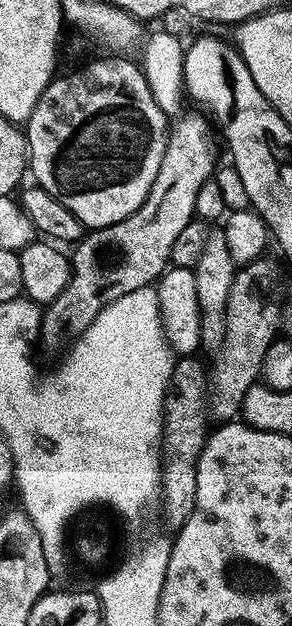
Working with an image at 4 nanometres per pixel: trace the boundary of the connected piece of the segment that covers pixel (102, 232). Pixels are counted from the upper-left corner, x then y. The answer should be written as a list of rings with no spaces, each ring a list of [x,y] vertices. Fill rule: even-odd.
[[[184,111],[168,131],[165,154],[161,158],[161,170],[157,170],[157,178],[141,207],[121,222],[88,231],[83,239],[74,245],[75,253],[70,253],[69,256],[71,261],[69,282],[63,293],[53,303],[46,305],[41,316],[41,344],[44,344],[49,351],[55,352],[63,347],[66,349],[74,344],[80,334],[95,321],[97,314],[105,310],[105,306],[117,302],[117,298],[125,294],[133,294],[133,290],[152,287],[167,271],[171,264],[170,251],[173,250],[174,242],[180,237],[181,230],[184,230],[191,220],[196,219],[195,207],[197,198],[201,194],[201,186],[209,183],[217,172],[216,133],[213,131],[212,121],[202,111],[194,111]]]

